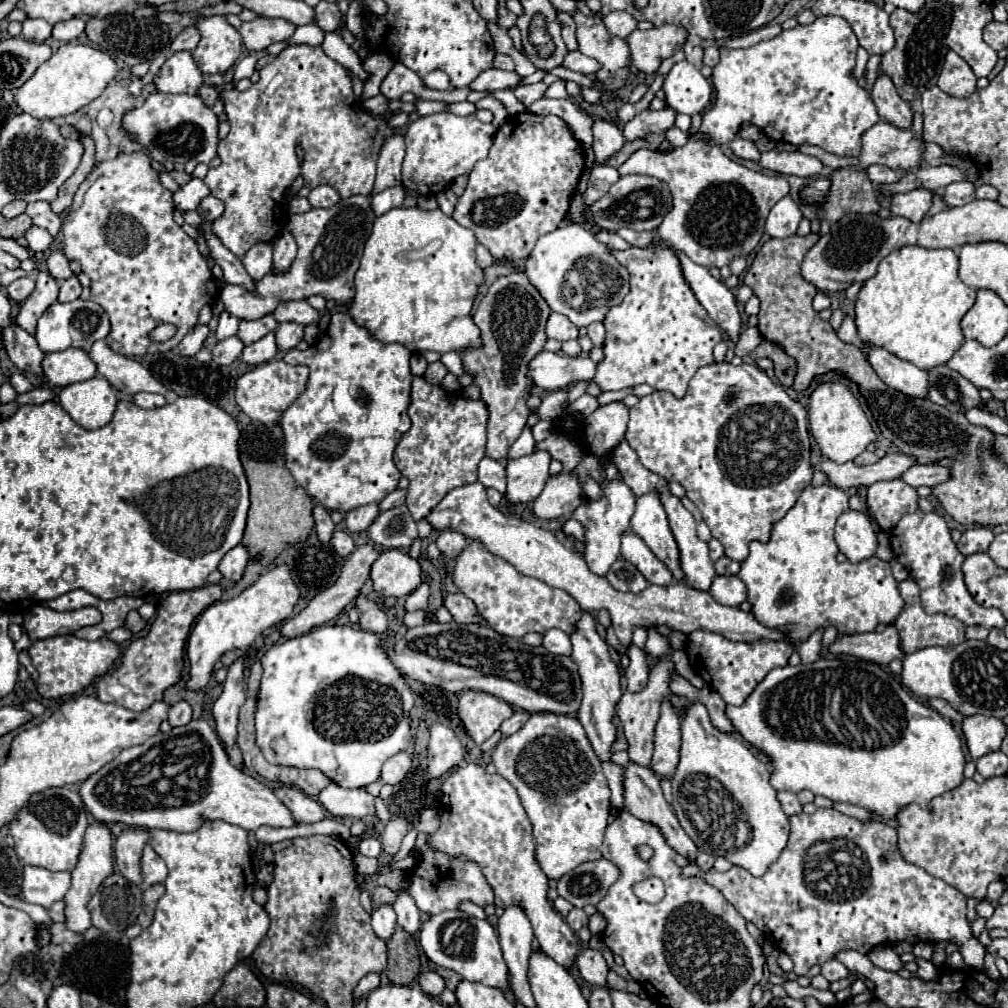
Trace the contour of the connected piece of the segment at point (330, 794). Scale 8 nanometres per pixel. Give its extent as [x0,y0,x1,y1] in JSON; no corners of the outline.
[317,783,375,819]

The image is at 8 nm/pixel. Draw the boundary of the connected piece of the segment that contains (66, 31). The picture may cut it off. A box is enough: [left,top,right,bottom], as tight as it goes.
[51,17,85,43]

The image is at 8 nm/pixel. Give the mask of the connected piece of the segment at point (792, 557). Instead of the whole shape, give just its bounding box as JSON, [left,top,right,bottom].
[737,485,905,645]

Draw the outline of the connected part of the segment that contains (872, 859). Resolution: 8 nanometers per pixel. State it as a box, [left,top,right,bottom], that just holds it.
[705,807,986,975]

